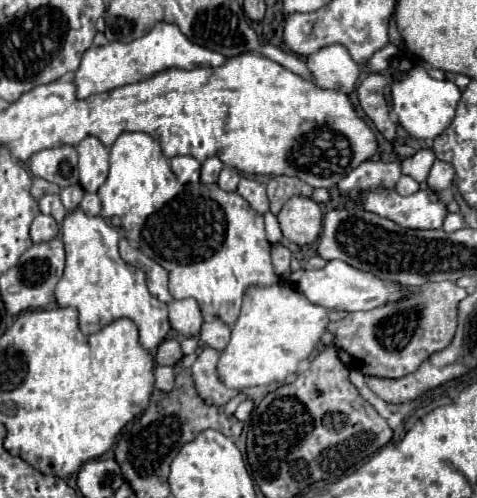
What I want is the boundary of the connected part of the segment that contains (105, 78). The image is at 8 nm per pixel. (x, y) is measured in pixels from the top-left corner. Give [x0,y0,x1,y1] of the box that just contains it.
[75,22,225,98]

